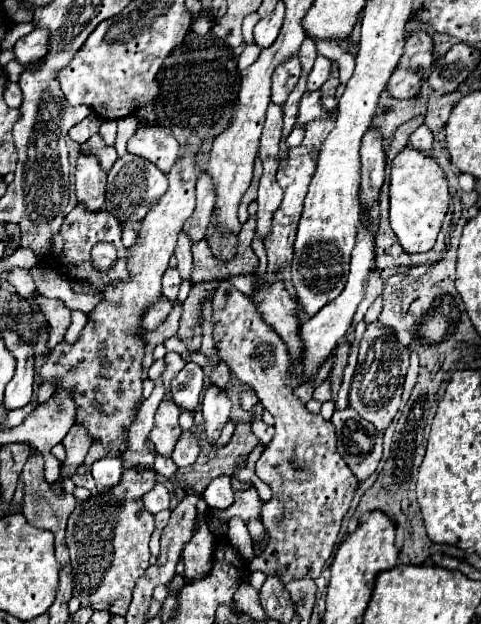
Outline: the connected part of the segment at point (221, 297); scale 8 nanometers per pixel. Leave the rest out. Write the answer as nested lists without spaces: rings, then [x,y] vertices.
[[[229,279],[221,281],[213,295],[213,341],[219,351],[219,359],[229,365],[229,369],[237,375],[241,383],[249,385],[257,393],[263,407],[275,417],[275,437],[263,451],[255,467],[257,477],[263,479],[273,491],[271,501],[263,503],[261,507],[263,525],[269,531],[269,543],[265,551],[249,563],[249,569],[263,571],[265,575],[279,573],[283,583],[301,577],[317,579],[325,561],[333,553],[343,517],[349,511],[359,481],[351,473],[351,469],[347,469],[347,465],[337,453],[335,427],[331,425],[331,421],[325,421],[321,415],[309,413],[305,405],[299,401],[299,397],[295,397],[293,393],[295,381],[291,379],[291,361],[283,341],[277,337],[277,333],[271,331],[267,323],[263,323],[263,319],[257,315],[253,301],[245,297],[241,291],[237,291]]]

